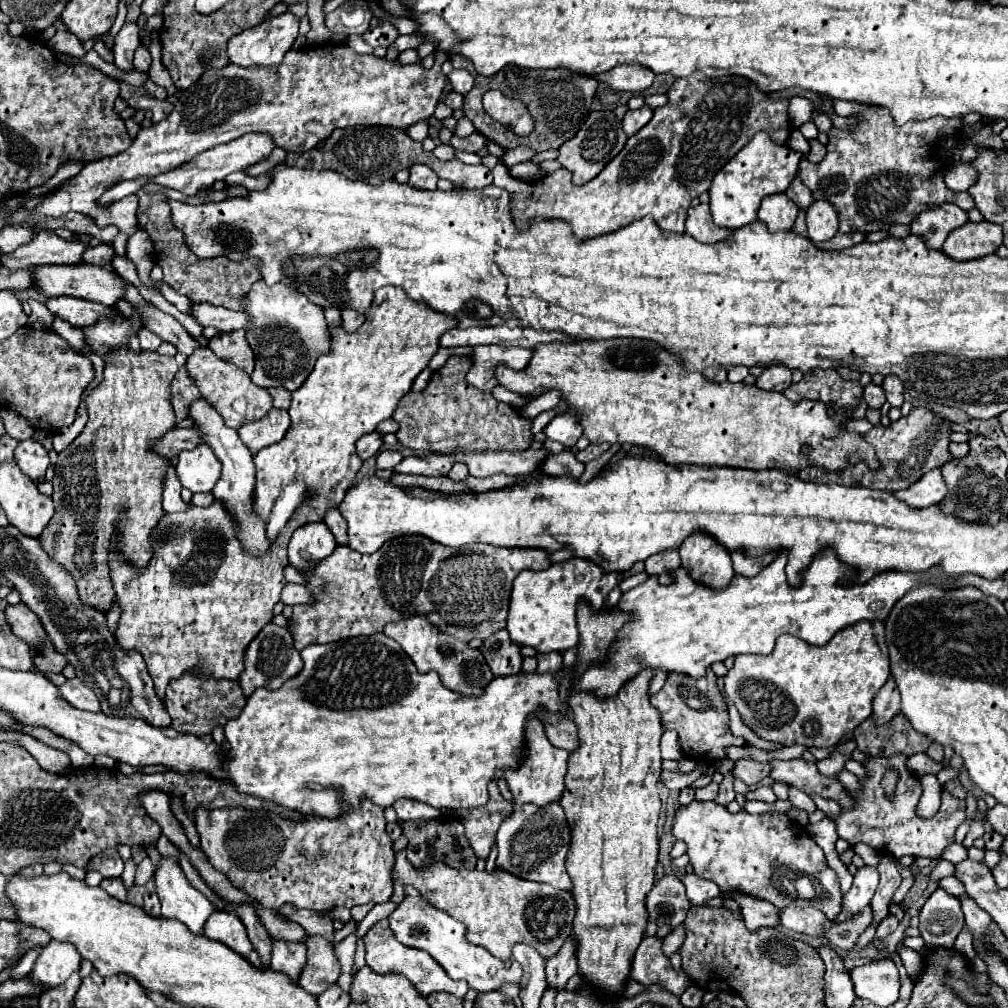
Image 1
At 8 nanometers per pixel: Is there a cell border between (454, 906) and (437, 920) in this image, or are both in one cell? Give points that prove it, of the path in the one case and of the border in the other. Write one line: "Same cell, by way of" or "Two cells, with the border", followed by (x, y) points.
Two cells, with the border (423, 897), (434, 907), (445, 911), (450, 917), (457, 919), (460, 923), (464, 923), (467, 932)

